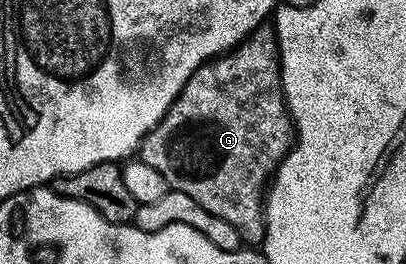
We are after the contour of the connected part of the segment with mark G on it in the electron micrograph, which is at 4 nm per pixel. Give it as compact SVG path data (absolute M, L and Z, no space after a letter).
M263 23L249 33L236 48L206 62L184 83L172 107L148 131L140 146L140 159L164 175L170 189L196 199L204 211L236 227L236 235L247 246L261 246L266 238L264 194L278 164L294 146L294 121L286 110L282 94L282 66L278 63L278 37L269 24Z

